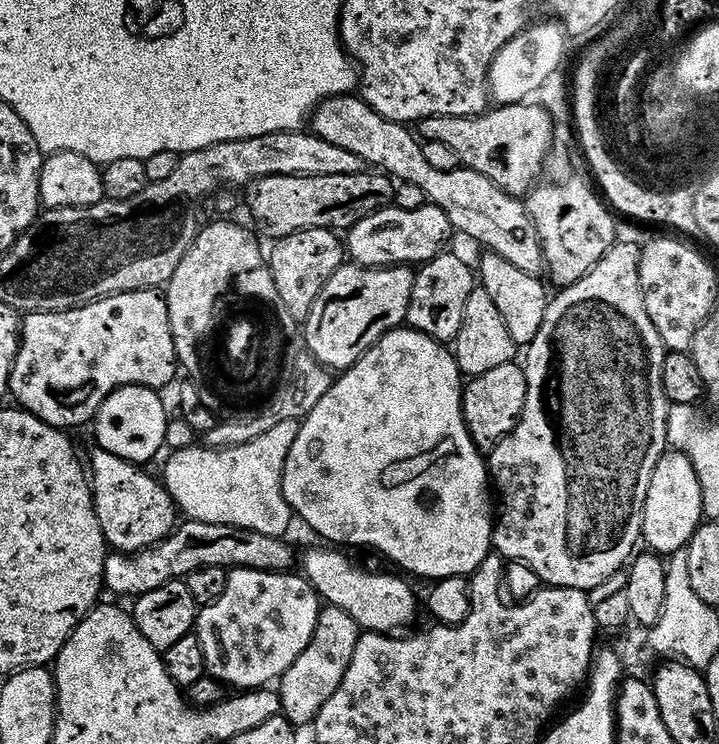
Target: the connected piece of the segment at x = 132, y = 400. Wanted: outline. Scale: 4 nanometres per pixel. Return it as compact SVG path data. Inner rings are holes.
M127 384L114 389L102 402L94 417L95 424L95 443L99 447L123 460L145 462L153 459L163 446L170 417L162 410L157 389L147 388L144 384Z

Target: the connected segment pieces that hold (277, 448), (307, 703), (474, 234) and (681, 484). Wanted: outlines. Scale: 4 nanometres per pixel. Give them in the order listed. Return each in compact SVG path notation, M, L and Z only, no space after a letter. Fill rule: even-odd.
M287 420L270 426L266 434L258 434L250 442L242 442L242 446L180 448L163 461L162 483L177 509L189 520L229 524L283 537L294 513L282 494L282 466L299 429L299 420Z
M324 604L318 618L314 622L314 634L310 642L306 642L306 650L290 662L290 666L278 678L280 693L280 711L293 726L311 725L312 719L322 710L322 702L338 690L338 682L342 682L342 674L346 674L346 666L350 666L350 658L354 658L354 646L361 634L361 627L346 610L333 604Z
M345 94L343 96L326 96L310 113L310 131L318 138L326 138L326 142L334 142L334 146L342 146L342 150L350 150L350 154L358 154L358 158L364 160L365 165L379 170L397 181L405 180L422 189L425 201L438 206L446 218L450 218L453 229L457 233L469 236L480 244L485 244L485 249L496 252L508 262L512 262L518 269L524 270L526 274L539 277L544 268L544 255L540 239L536 233L536 227L532 221L532 215L524 209L524 200L518 196L512 196L506 190L499 188L490 178L478 174L466 167L458 167L454 170L437 170L426 162L426 154L422 154L422 143L414 135L407 123L382 118L373 110L365 100L356 94Z
M666 450L650 474L650 486L646 486L646 502L640 523L640 534L645 544L657 554L671 554L687 545L695 530L702 523L702 490L699 488L698 474L680 451Z

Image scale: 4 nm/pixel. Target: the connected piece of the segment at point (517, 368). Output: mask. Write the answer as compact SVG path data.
M512 360L502 362L502 366L482 370L482 374L471 377L463 385L460 405L466 422L466 430L481 454L491 452L494 445L502 442L502 438L506 438L506 434L514 430L525 402L526 374L523 367Z

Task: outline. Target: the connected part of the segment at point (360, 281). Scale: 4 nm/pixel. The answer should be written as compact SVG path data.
M355 262L341 264L334 274L330 274L330 278L326 278L326 286L318 290L318 298L314 298L314 306L310 306L310 314L302 322L304 347L329 370L349 368L371 344L391 328L401 327L405 323L404 315L410 302L410 290L414 290L415 277L415 271L407 264L390 264L386 268L368 268Z

